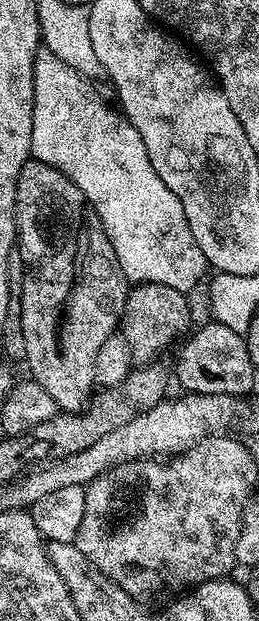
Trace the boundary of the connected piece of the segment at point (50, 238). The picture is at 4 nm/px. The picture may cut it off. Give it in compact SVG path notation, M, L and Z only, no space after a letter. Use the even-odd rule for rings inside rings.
M36 160L23 164L17 181L17 241L16 253L25 262L21 277L21 323L23 341L26 342L24 365L29 365L28 377L55 400L58 411L81 412L88 407L94 397L97 376L77 376L67 374L61 360L65 358L63 346L55 350L55 342L63 344L63 332L69 318L69 304L63 304L69 276L83 268L87 260L85 254L93 254L93 242L108 240L107 232L92 206L86 202L83 192L63 172ZM59 314L61 330L55 330L55 320Z

